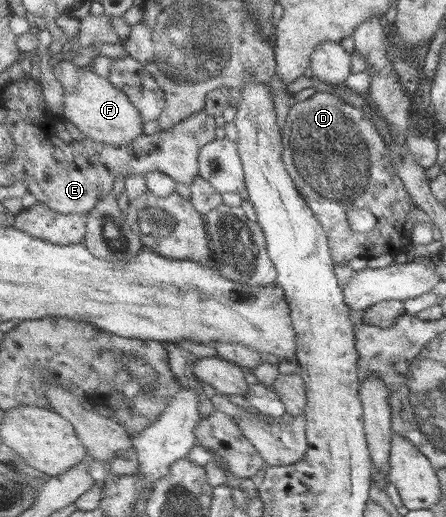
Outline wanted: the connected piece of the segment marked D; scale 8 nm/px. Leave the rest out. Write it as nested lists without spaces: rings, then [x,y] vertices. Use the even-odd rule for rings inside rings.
[[[317,91],[312,97],[309,97],[306,101],[295,102],[293,106],[289,108],[288,116],[286,117],[282,132],[282,160],[285,169],[288,174],[292,177],[295,182],[295,187],[299,190],[299,193],[303,196],[305,203],[311,208],[312,214],[315,219],[322,225],[324,232],[328,239],[328,246],[332,255],[332,260],[337,265],[348,265],[349,261],[354,257],[361,257],[361,259],[374,259],[378,255],[390,253],[393,255],[399,255],[406,251],[405,246],[411,244],[410,233],[414,228],[414,223],[410,213],[412,212],[413,201],[407,190],[405,189],[404,183],[401,178],[396,174],[394,165],[392,164],[392,157],[390,151],[384,142],[384,139],[380,136],[374,123],[361,111],[359,108],[353,107],[351,104],[346,104],[341,101],[339,97],[331,95],[329,92]],[[350,207],[356,207],[357,209],[366,209],[370,211],[377,220],[375,227],[371,231],[359,233],[355,231],[348,222],[347,210]]]

